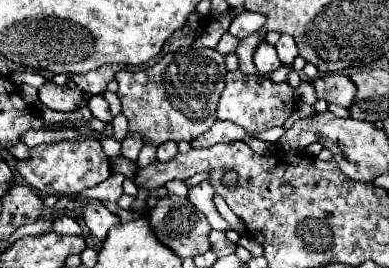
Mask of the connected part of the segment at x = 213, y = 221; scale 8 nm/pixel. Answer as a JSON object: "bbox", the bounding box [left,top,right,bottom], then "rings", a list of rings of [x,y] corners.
{"bbox":[188,180,228,232],"rings":[[[204,180],[204,182],[200,182],[198,186],[190,188],[190,190],[188,190],[188,200],[192,200],[194,206],[210,220],[210,226],[212,226],[212,228],[222,230],[222,232],[228,230],[226,220],[218,214],[216,206],[214,206],[214,190],[212,190],[212,186],[208,184],[208,180]]]}

